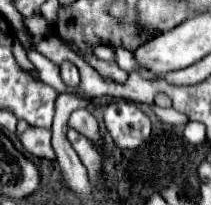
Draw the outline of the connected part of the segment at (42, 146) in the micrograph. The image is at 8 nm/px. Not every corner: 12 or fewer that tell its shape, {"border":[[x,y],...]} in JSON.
{"border":[[28,127],[20,143],[34,157],[56,159],[50,129]]}

